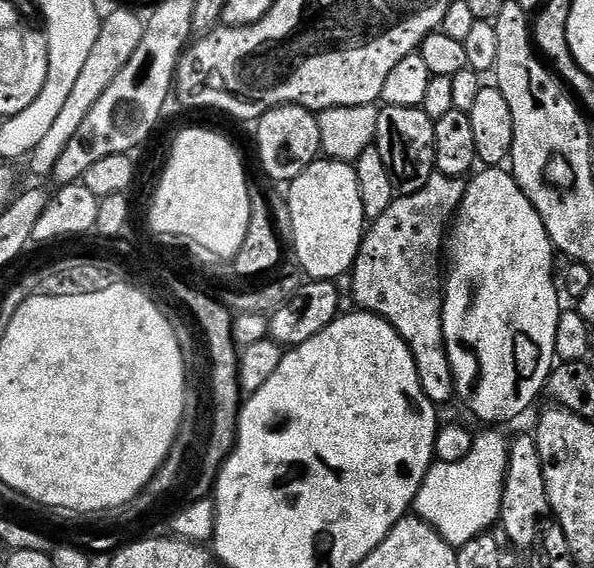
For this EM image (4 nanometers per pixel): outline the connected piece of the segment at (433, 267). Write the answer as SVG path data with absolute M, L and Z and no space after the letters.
M440 172L432 174L429 182L408 196L399 196L381 214L381 218L370 221L366 229L363 245L355 259L355 266L349 273L351 292L360 309L371 312L383 320L388 320L395 327L397 334L409 346L413 354L413 362L417 366L417 374L421 378L421 390L425 390L425 398L436 406L443 406L456 399L453 366L449 366L449 354L445 346L443 333L443 289L445 287L445 272L439 269L439 255L445 252L445 237L449 225L454 221L461 202L465 198L468 181L458 176L446 176Z

